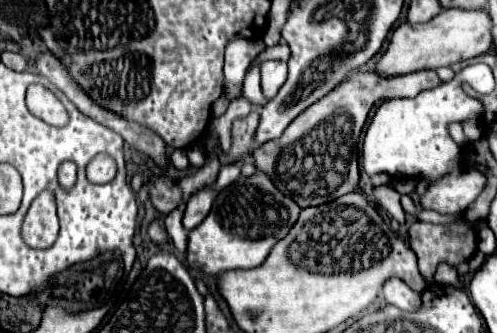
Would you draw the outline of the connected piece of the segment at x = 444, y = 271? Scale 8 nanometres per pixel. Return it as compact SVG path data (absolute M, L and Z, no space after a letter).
M440 266L438 268L438 272L436 272L436 282L440 282L440 284L446 284L446 286L454 286L454 288L460 288L460 276L458 276L458 272L456 270L452 270L450 266Z

